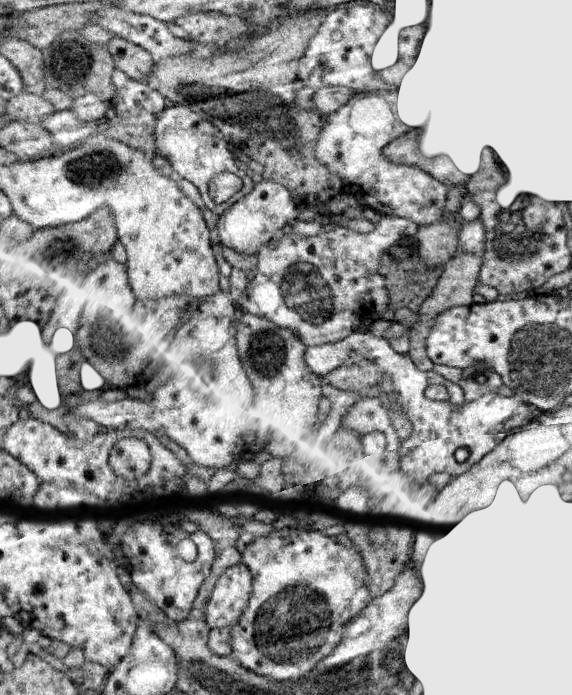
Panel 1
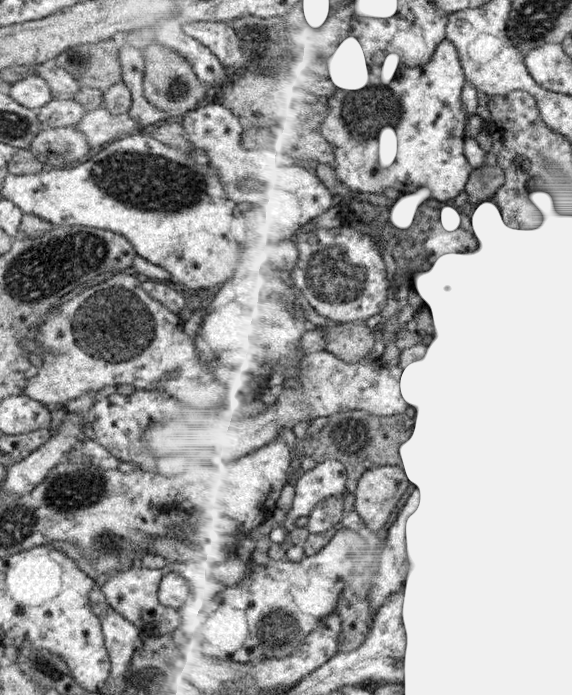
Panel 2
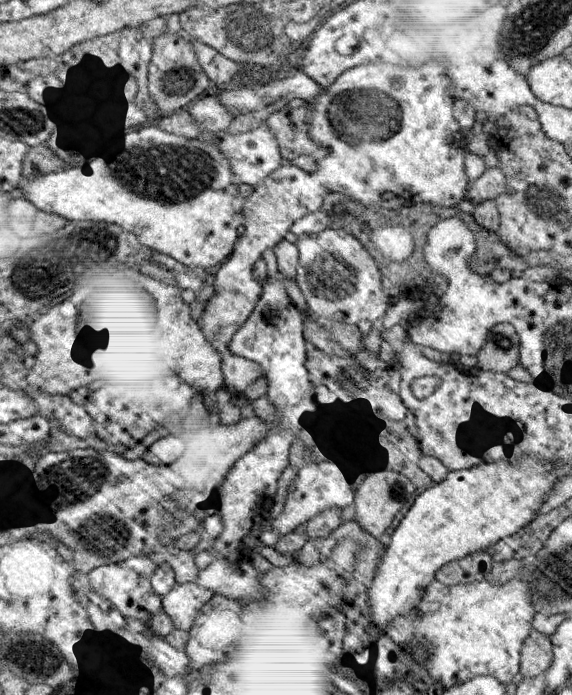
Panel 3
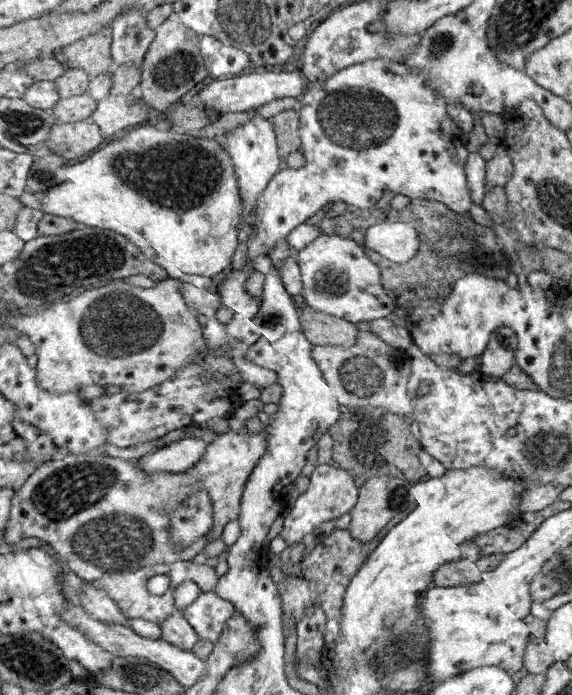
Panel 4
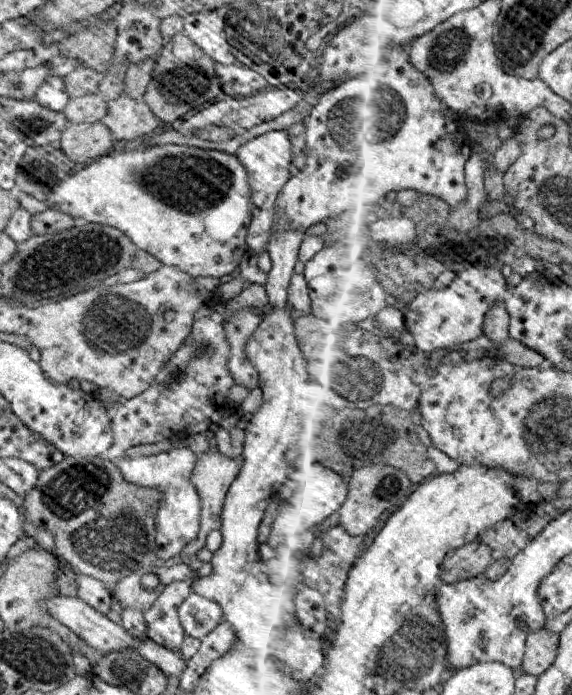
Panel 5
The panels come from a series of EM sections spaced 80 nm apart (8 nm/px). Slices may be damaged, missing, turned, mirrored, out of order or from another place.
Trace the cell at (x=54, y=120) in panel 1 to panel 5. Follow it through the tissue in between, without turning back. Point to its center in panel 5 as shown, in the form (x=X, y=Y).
(x=128, y=119)

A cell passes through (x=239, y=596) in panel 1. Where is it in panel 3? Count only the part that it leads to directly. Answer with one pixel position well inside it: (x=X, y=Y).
(x=187, y=601)

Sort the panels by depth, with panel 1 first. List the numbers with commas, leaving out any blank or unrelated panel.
1, 2, 3, 4, 5

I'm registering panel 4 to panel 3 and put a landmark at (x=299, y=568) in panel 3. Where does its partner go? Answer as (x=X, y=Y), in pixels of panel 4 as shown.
(x=299, y=575)

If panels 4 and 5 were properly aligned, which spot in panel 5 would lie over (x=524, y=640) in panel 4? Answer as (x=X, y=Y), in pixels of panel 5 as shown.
(x=521, y=641)

